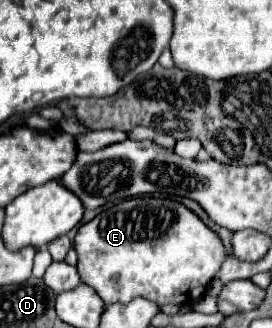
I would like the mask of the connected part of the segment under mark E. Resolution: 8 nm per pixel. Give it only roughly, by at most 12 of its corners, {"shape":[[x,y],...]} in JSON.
{"shape":[[135,196],[77,230],[105,304],[199,300],[227,250],[191,208]]}

